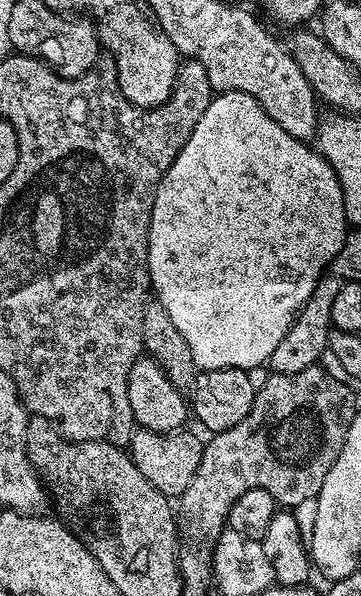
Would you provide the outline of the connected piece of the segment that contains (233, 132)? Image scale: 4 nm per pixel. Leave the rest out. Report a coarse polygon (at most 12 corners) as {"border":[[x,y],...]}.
{"border":[[249,97],[162,178],[150,281],[203,371],[265,364],[342,186]]}

